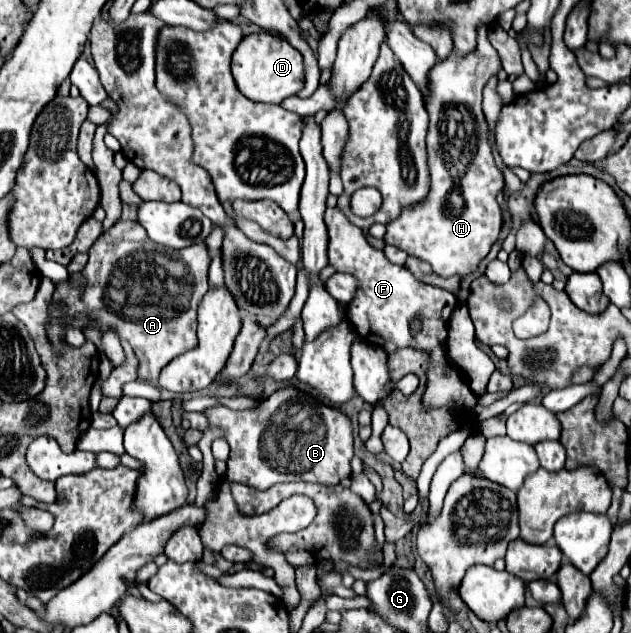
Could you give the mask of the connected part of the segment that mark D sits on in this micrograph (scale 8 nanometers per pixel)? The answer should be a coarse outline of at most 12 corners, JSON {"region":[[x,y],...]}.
{"region":[[245,36],[239,92],[279,104],[303,88],[303,56],[283,36]]}

